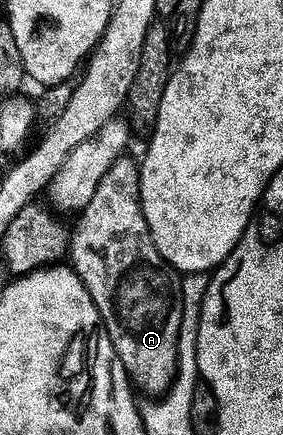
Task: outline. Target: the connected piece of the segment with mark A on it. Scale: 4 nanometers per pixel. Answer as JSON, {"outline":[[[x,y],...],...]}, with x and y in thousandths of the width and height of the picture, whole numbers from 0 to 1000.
{"outline":[[[424,363],[385,389],[307,478],[269,503],[283,506],[269,510],[265,524],[258,515],[244,543],[244,598],[300,667],[314,667],[364,736],[364,752],[413,805],[413,823],[428,823],[466,885],[495,903],[523,901],[534,908],[523,913],[572,915],[604,894],[633,855],[633,770],[654,761],[647,676],[618,618],[583,602],[583,593],[569,593],[534,545],[505,467],[491,460],[495,379],[449,366]]]}

